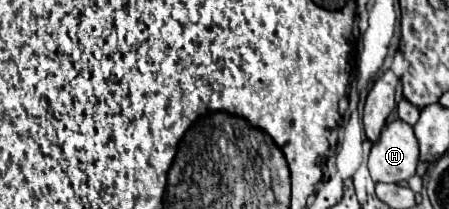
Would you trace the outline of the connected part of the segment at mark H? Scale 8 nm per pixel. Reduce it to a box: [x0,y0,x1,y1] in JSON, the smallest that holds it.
[369,120,419,182]

